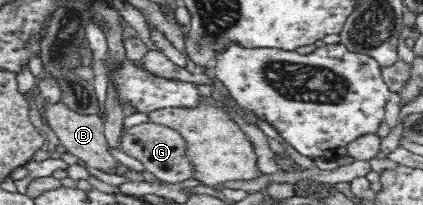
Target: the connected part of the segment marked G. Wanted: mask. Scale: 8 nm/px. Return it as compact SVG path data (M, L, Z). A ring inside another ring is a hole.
M153 121L124 129L120 149L127 156L137 159L146 171L165 182L183 182L193 178L196 167L190 162L187 141L175 129L155 124Z

